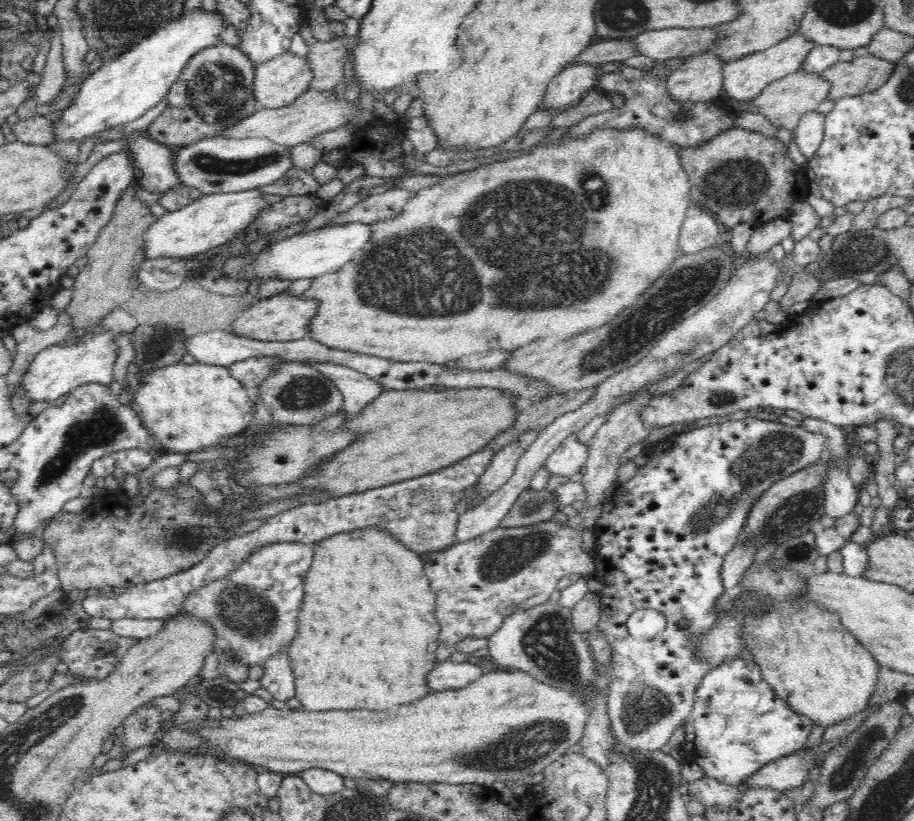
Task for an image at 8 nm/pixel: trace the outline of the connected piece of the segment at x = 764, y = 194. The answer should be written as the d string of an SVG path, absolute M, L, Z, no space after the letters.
M732 127L732 130L724 130L714 135L712 140L702 142L694 148L675 146L680 151L680 165L688 174L692 203L710 212L718 221L732 229L744 222L757 222L758 225L764 225L777 219L788 219L793 206L798 202L806 201L809 196L810 181L807 179L806 170L792 162L787 146L776 137L768 138L758 132Z

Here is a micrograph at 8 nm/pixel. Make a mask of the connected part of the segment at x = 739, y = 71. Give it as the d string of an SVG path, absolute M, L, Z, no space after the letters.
M795 32L792 36L777 42L766 50L730 60L723 66L723 88L726 92L723 99L734 105L739 104L742 100L753 99L771 82L800 71L808 52L815 46L816 44L811 40Z

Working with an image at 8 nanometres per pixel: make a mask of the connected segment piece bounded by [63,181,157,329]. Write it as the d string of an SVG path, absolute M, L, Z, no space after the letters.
M135 181L126 188L125 194L118 201L112 220L104 226L100 236L90 247L86 266L75 278L72 298L63 310L64 313L71 314L71 325L74 329L98 326L106 314L114 308L123 307L139 286L137 273L146 259L143 253L143 236L157 218L151 214L148 203L137 199L134 190L137 184Z

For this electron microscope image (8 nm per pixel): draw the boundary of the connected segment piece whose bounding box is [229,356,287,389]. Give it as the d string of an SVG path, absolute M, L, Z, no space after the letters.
M251 356L243 361L234 362L229 366L229 371L247 389L253 386L259 387L280 364L286 362L286 359L278 357Z

